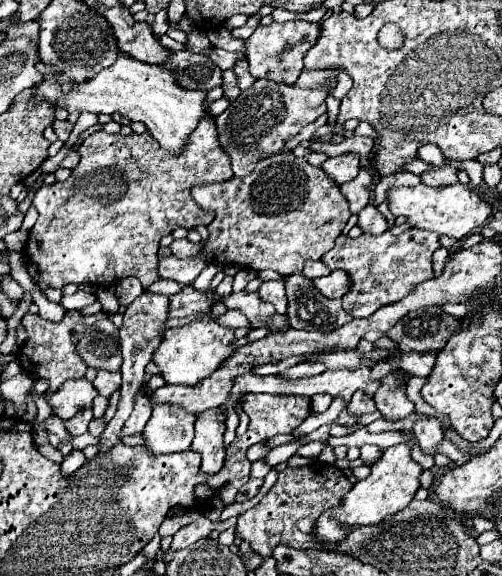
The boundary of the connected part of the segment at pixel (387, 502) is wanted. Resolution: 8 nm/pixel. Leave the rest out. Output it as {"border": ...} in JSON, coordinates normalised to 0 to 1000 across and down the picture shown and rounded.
{"border":[[[801,769],[801,773],[785,773],[785,776],[769,780],[765,793],[741,807],[741,821],[729,832],[713,835],[685,859],[681,873],[645,887],[645,894],[633,898],[629,915],[625,915],[629,939],[641,946],[677,946],[693,929],[689,915],[753,911],[765,901],[777,901],[781,894],[789,894],[797,884],[805,884],[821,870],[825,856],[837,845],[837,839],[833,839],[837,821],[841,821],[841,811],[817,793],[813,773]]]}

